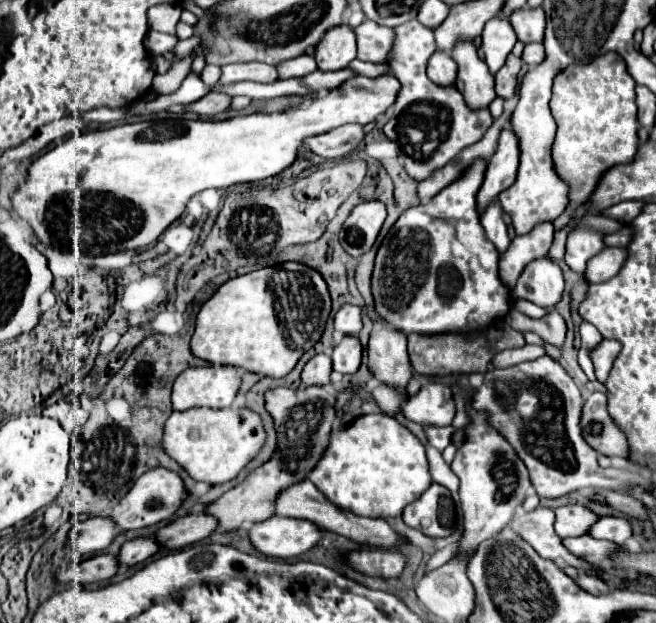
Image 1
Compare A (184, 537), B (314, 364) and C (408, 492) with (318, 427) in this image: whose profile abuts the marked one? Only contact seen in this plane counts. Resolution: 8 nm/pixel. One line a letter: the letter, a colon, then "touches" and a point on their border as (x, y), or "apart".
A: touches (210, 516)
B: touches (312, 385)
C: touches (321, 452)

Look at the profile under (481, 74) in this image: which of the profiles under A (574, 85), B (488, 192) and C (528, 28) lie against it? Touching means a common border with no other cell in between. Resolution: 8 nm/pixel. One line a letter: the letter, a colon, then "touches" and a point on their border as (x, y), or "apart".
A: apart
B: apart
C: apart

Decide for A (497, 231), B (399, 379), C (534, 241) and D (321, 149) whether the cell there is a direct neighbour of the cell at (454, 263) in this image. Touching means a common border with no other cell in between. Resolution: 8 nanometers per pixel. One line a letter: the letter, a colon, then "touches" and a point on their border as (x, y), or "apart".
A: touches (487, 238)
B: touches (395, 326)
C: touches (499, 275)
D: apart

